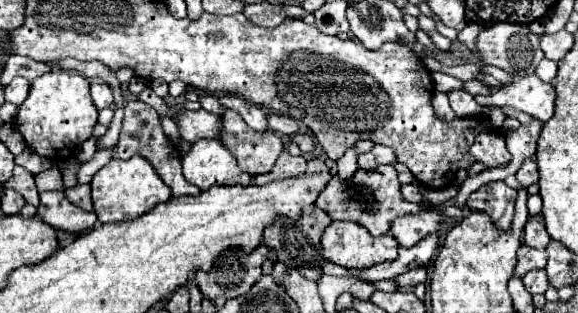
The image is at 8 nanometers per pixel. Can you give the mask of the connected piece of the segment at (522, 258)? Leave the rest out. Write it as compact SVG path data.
M521 246L517 250L517 266L515 266L515 276L523 278L531 270L545 268L547 264L547 252L545 250L531 250L529 246Z

